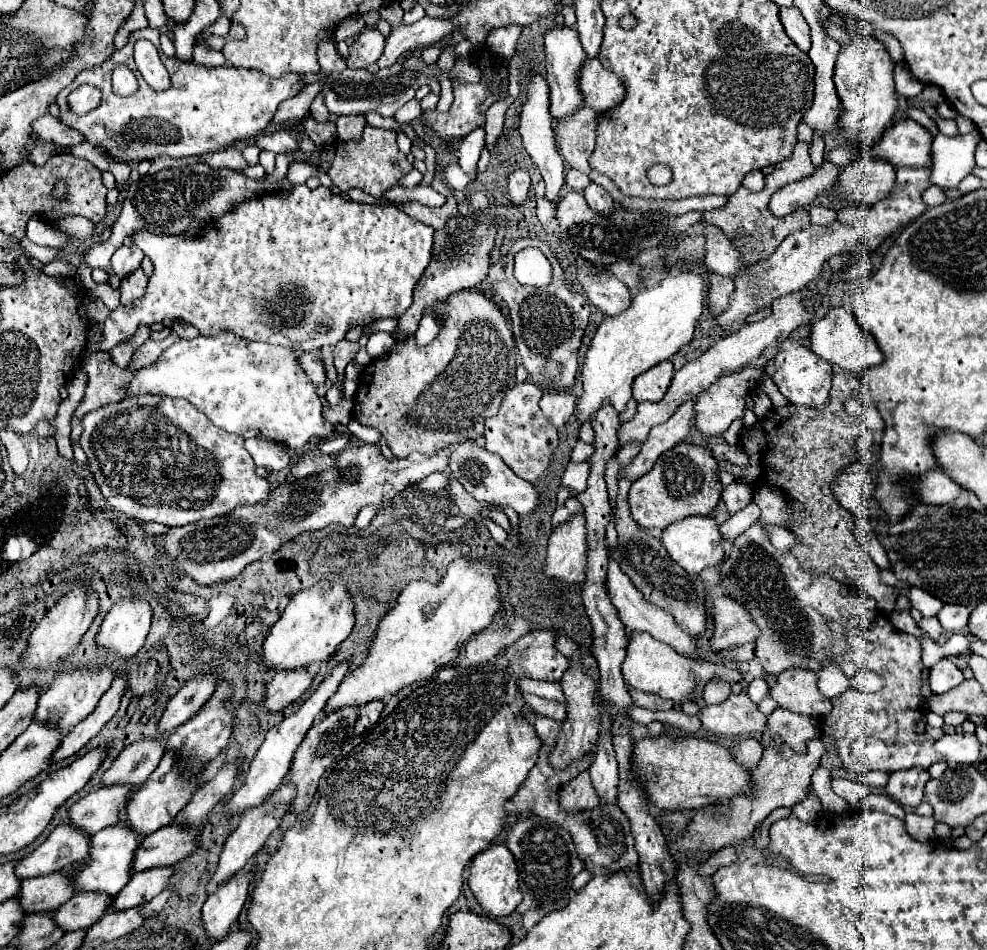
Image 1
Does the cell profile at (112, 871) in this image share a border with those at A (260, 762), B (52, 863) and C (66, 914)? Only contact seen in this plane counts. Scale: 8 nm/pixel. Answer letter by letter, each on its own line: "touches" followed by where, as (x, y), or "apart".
A: apart
B: touches (89, 849)
C: touches (97, 891)

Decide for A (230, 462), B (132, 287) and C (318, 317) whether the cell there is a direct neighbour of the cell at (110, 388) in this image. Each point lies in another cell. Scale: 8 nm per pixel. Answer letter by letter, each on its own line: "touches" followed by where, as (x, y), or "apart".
A: touches (100, 407)
B: apart
C: touches (97, 351)

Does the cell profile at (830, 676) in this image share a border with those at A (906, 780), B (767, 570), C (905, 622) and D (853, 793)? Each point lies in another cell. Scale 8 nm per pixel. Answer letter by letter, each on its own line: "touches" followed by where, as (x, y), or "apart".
A: apart
B: touches (837, 667)
C: apart
D: apart

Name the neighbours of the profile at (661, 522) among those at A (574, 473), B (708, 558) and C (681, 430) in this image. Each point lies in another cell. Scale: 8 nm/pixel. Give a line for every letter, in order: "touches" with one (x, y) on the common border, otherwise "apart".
A: apart
B: touches (687, 517)
C: touches (657, 459)

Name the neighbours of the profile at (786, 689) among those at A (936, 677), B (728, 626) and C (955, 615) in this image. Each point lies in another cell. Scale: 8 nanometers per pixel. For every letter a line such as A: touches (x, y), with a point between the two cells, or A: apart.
A: apart
B: apart
C: apart

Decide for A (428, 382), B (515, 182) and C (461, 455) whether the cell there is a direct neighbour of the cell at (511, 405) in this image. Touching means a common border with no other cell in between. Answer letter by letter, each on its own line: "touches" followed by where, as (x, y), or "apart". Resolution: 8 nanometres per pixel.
A: touches (499, 409)
B: apart
C: touches (508, 465)

